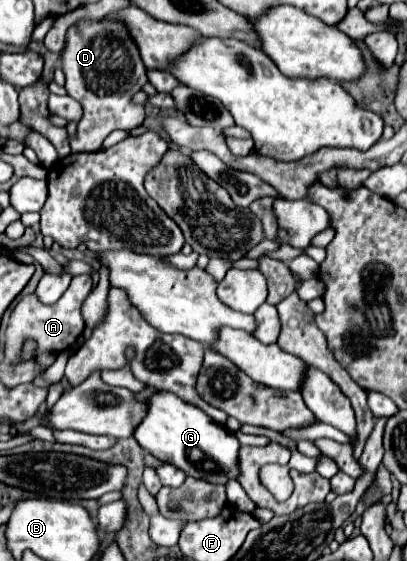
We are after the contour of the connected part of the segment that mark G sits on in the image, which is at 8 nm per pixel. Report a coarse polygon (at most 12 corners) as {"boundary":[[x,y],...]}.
{"boundary":[[146,389],[134,433],[188,477],[238,481],[240,441],[202,409]]}

